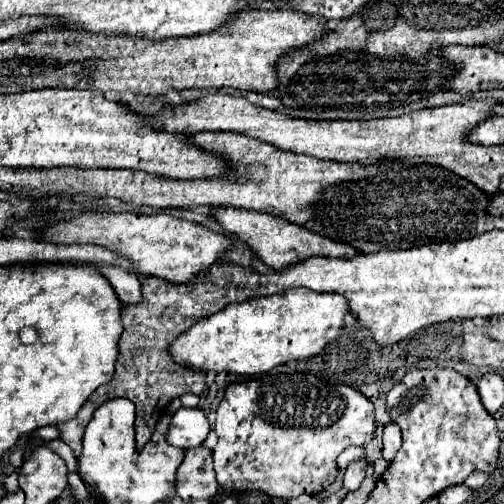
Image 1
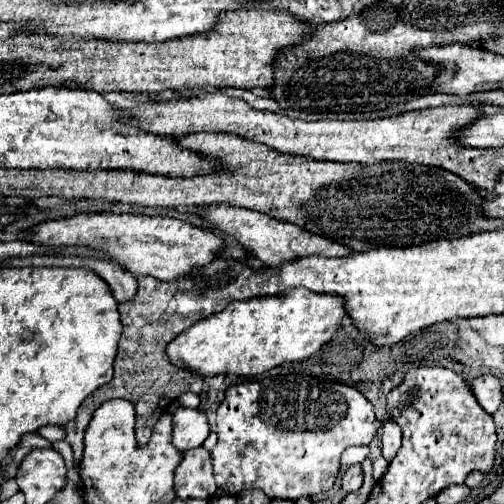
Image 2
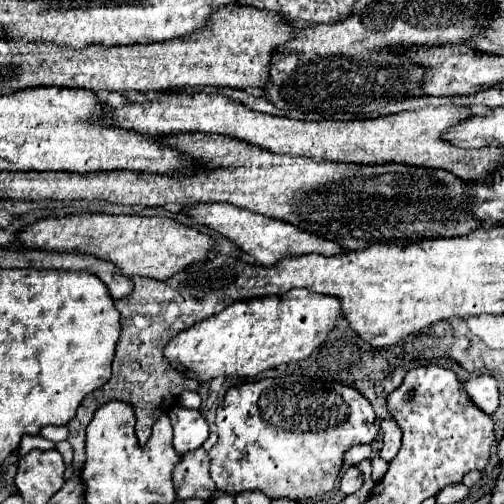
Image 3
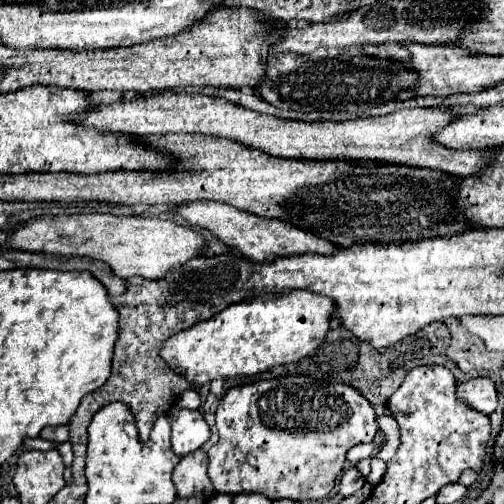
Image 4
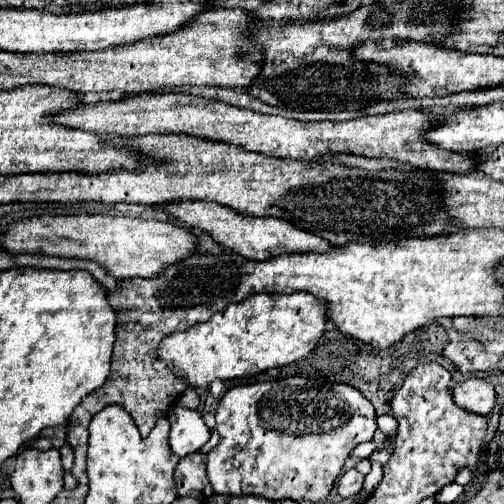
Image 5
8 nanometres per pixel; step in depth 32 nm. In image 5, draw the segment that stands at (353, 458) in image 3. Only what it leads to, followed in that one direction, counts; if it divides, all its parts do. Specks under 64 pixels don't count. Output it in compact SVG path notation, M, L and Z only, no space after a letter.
M370 440L370 442L366 442L366 444L356 446L356 448L352 450L350 458L352 458L352 460L362 460L362 458L368 458L368 456L370 456L370 454L372 454L376 448L378 448L376 440Z

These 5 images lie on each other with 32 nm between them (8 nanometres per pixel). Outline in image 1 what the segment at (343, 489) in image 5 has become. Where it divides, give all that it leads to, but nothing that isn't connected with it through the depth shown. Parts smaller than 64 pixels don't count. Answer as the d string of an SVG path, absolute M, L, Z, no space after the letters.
M364 460L352 462L352 464L348 466L348 470L346 470L346 474L344 474L344 488L346 488L346 490L356 490L356 488L360 488L360 484L362 484L362 480L364 480L364 468L366 468Z

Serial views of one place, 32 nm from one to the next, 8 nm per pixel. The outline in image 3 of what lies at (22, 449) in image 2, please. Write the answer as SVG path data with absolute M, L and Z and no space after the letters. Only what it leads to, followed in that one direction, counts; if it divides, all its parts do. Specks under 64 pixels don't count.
M25 435L20 442L20 447L17 451L17 455L18 458L20 458L20 456L24 456L24 454L27 454L33 449L40 449L45 451L52 449L54 447L55 447L54 442L44 439L40 435L36 436Z

